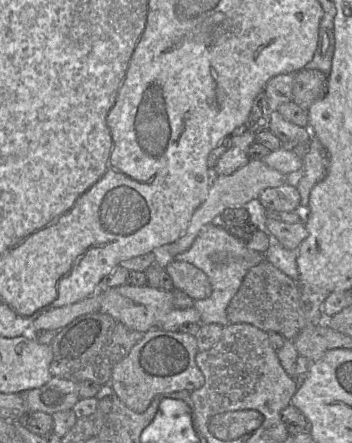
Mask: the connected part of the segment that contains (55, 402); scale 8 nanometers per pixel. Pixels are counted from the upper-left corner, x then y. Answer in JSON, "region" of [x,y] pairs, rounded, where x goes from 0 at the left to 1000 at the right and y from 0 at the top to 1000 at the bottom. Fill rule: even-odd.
{"region":[[[148,849],[122,871],[60,889],[82,928],[122,928],[145,937],[207,921],[227,901],[224,862]]]}

